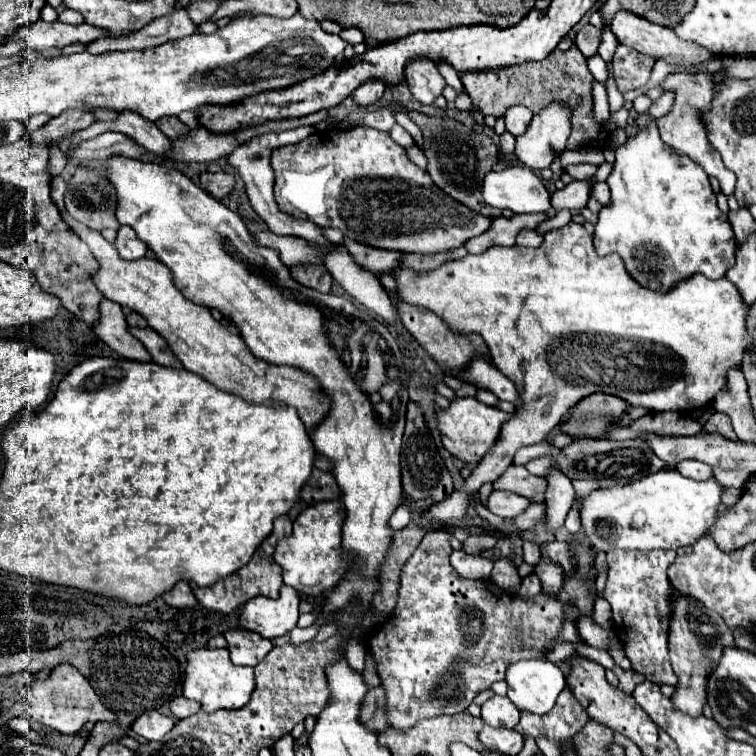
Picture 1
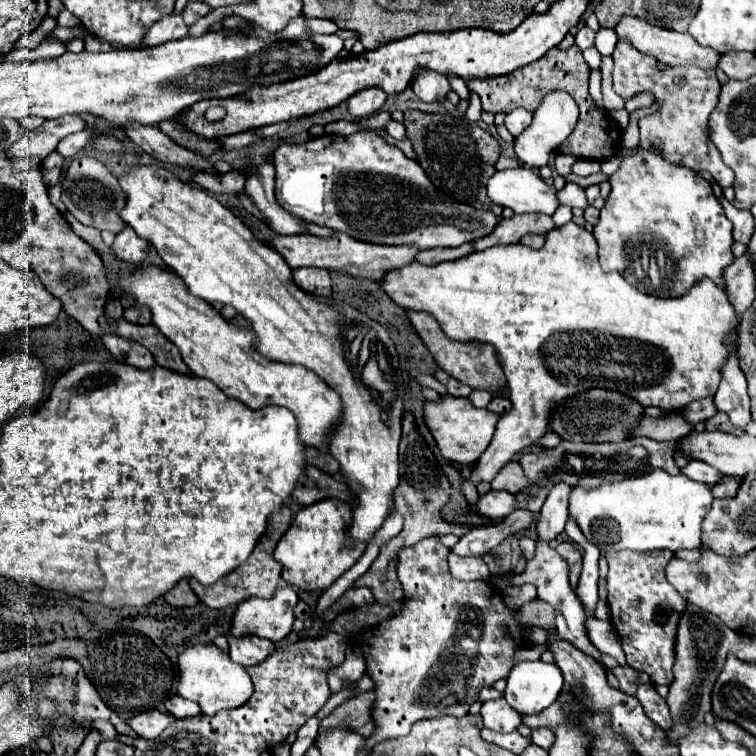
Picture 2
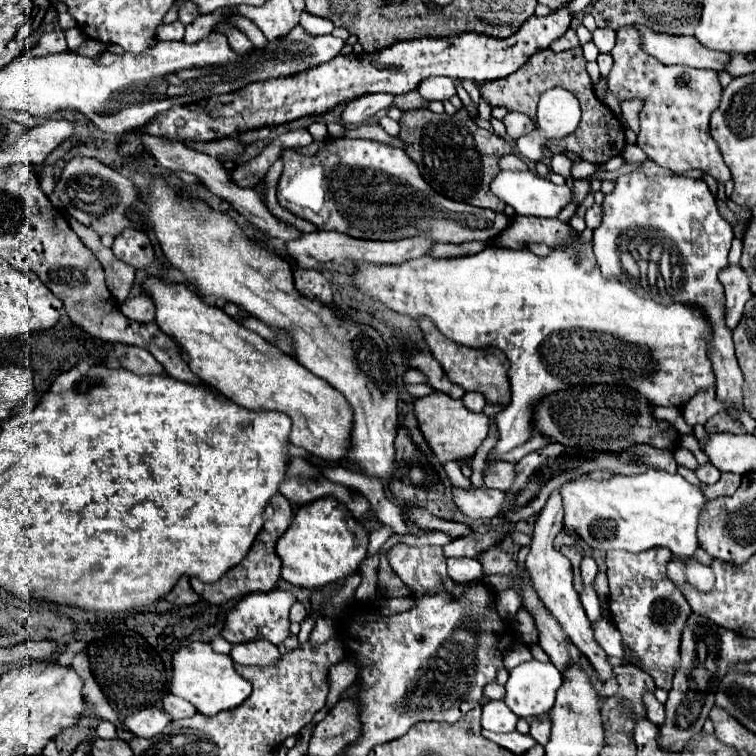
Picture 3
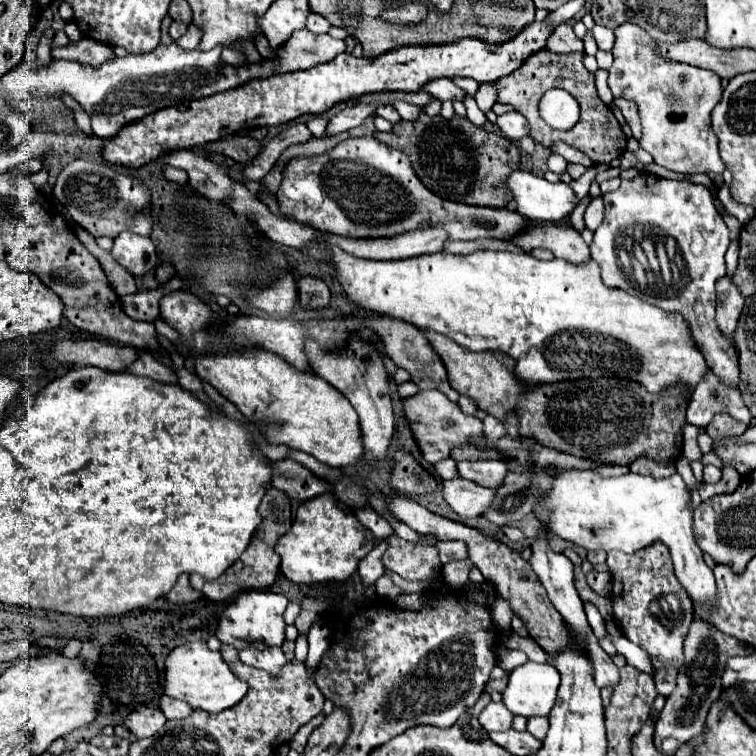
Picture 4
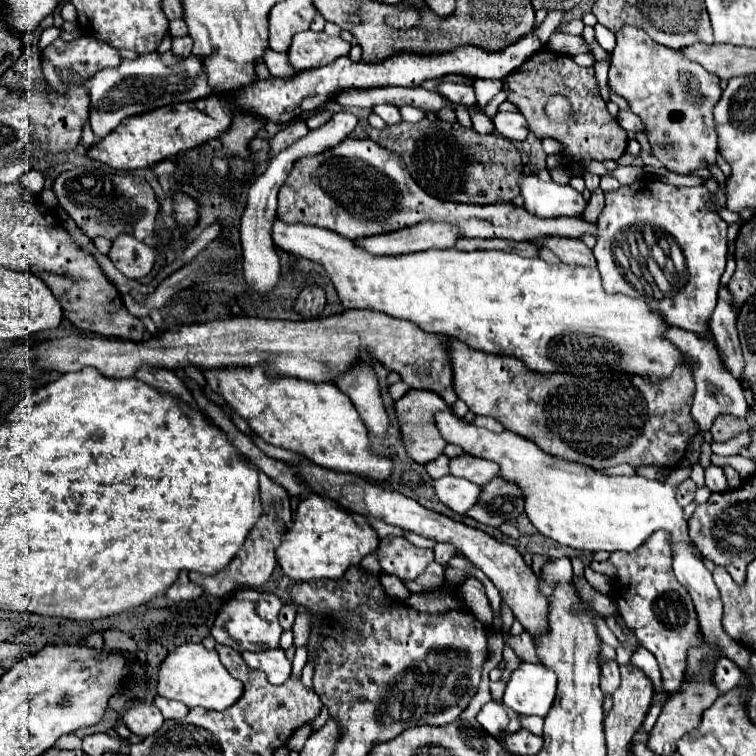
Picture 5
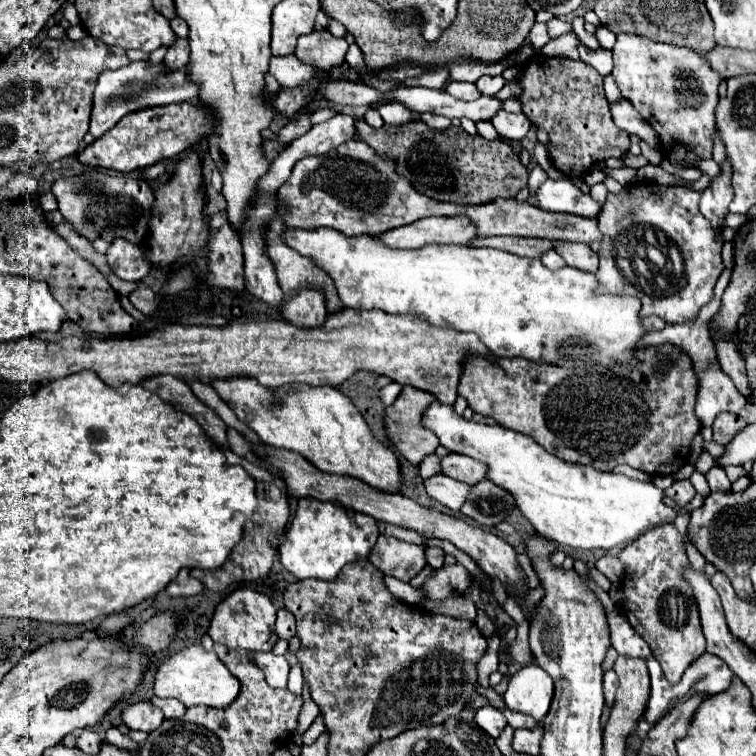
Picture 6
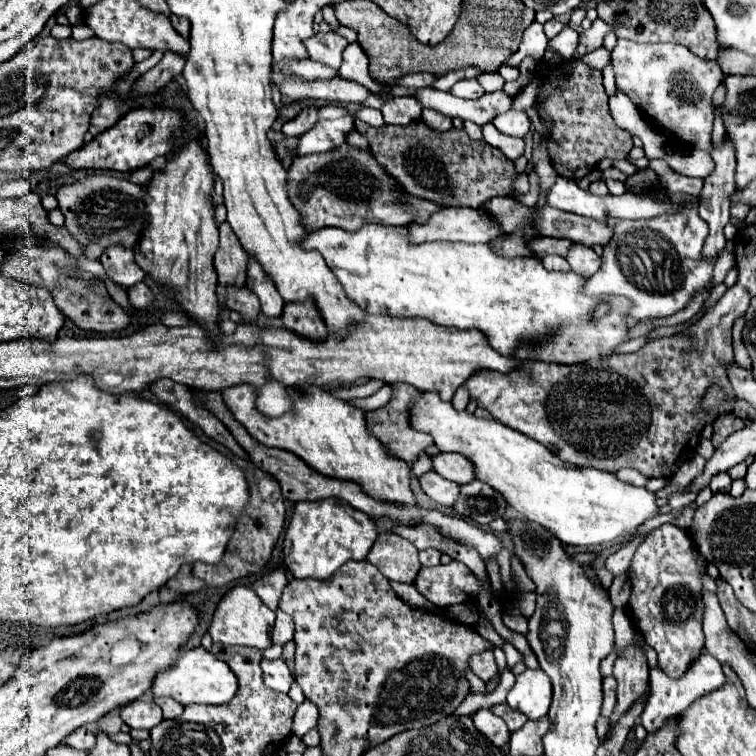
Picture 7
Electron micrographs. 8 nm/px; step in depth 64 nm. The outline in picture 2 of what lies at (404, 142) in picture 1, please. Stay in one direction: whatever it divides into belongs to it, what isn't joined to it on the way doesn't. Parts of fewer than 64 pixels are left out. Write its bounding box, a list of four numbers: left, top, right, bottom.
[386,120,408,140]

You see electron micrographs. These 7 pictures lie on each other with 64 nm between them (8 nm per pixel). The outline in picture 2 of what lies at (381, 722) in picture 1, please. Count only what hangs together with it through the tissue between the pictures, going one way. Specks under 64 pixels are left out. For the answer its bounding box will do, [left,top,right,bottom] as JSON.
[324,692,376,736]

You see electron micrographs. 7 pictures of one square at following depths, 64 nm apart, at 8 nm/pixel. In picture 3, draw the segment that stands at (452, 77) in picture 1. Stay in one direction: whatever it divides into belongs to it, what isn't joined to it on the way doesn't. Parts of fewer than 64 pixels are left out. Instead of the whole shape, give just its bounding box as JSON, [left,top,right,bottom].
[454,80,476,116]

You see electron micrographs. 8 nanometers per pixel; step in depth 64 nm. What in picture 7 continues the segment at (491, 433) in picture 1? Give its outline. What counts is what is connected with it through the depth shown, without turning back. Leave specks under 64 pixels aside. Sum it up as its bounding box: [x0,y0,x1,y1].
[366,384,434,464]

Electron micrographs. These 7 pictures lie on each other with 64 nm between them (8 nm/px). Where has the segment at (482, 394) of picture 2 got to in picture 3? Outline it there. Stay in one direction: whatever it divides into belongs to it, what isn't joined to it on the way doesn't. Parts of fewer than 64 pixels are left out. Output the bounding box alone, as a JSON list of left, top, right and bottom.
[462,392,486,412]

